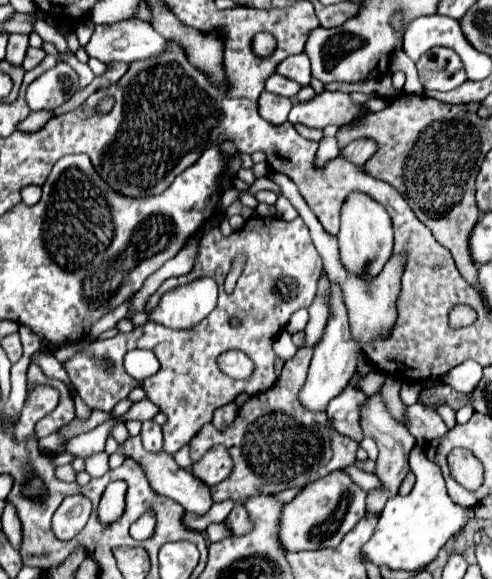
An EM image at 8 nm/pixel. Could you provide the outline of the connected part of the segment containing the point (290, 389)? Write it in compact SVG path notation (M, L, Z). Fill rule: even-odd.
M300 348L292 360L282 368L280 384L254 396L236 416L234 426L224 432L218 432L212 424L206 424L190 442L190 456L200 458L210 446L224 444L234 460L232 474L212 486L214 502L234 500L244 504L252 496L278 494L288 488L302 488L326 474L340 468L348 468L356 460L358 444L340 436L332 424L328 424L326 412L310 412L300 404L300 388L304 386L308 364L312 360L312 348ZM334 438L338 444L332 444ZM334 460L334 462L332 462Z

